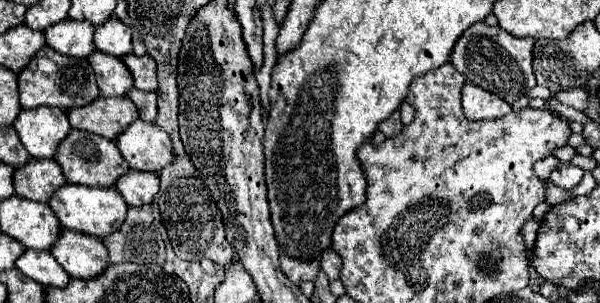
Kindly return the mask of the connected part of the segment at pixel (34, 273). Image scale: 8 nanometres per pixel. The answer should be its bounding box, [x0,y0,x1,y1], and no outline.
[16,249,70,287]

